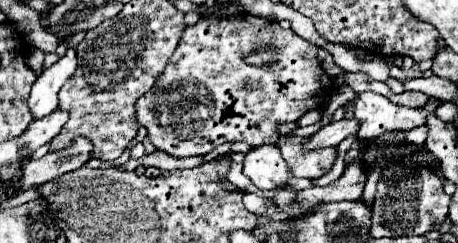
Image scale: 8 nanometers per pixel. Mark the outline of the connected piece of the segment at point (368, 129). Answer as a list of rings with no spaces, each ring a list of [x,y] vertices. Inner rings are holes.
[[[364,91],[352,99],[354,115],[360,121],[358,139],[370,141],[384,131],[408,131],[412,127],[424,125],[424,119],[440,105],[440,99],[430,97],[424,107],[402,107],[394,105],[382,95]]]

